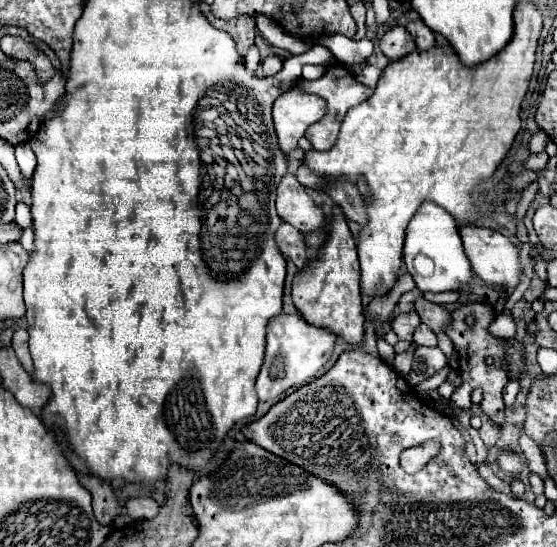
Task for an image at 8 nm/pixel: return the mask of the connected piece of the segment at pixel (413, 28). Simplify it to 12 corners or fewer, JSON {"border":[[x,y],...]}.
{"border":[[422,20],[408,22],[418,50],[436,46],[434,32]]}

